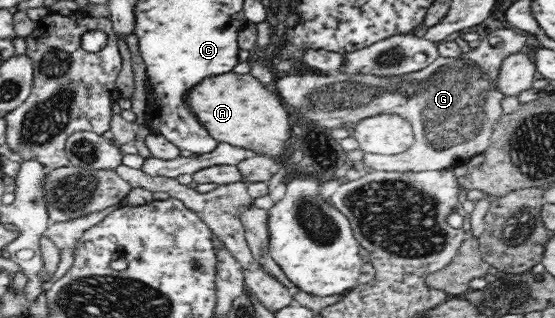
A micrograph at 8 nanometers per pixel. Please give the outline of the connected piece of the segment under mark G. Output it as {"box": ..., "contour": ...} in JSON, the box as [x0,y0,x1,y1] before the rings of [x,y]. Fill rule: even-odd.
{"box":[274,29,530,172],"contour":[[[514,29],[496,30],[488,34],[476,50],[459,57],[440,57],[415,73],[398,76],[378,76],[364,73],[321,74],[309,71],[305,74],[286,75],[275,79],[274,89],[281,101],[294,110],[299,124],[313,124],[322,130],[336,130],[346,124],[354,124],[363,118],[378,114],[396,114],[405,118],[413,128],[414,142],[402,154],[394,156],[364,153],[361,168],[380,172],[428,172],[464,166],[474,155],[488,152],[493,126],[501,122],[503,110],[500,101],[504,96],[495,90],[494,83],[501,64],[510,54],[521,52],[530,45],[530,37]]]}

